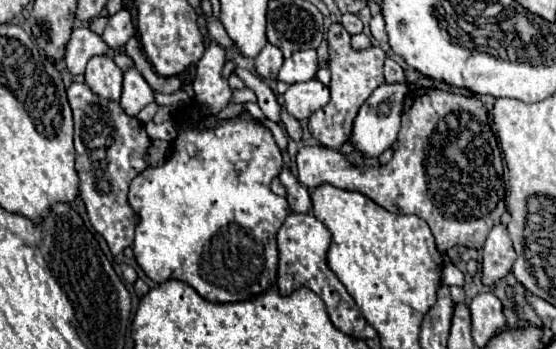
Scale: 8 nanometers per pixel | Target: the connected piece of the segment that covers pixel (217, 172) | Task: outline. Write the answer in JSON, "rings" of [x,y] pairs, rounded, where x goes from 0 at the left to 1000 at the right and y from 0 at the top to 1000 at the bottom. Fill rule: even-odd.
{"rings":[[[379,120],[354,178],[354,206],[347,223],[351,287],[333,315],[318,321],[322,384],[311,401],[311,441],[293,476],[264,481],[239,510],[232,539],[232,590],[250,619],[239,722],[250,762],[272,802],[297,808],[304,797],[318,797],[344,814],[379,865],[430,865],[477,837],[498,808],[495,676],[523,596],[513,567],[487,550],[487,516],[505,493],[505,436],[487,372],[480,372],[473,350],[437,315],[423,338],[394,344],[387,367],[358,372],[358,315],[387,315],[387,327],[394,327],[419,281],[419,258],[397,218],[401,183],[405,138]],[[426,464],[437,464],[441,481],[426,487]]]}

